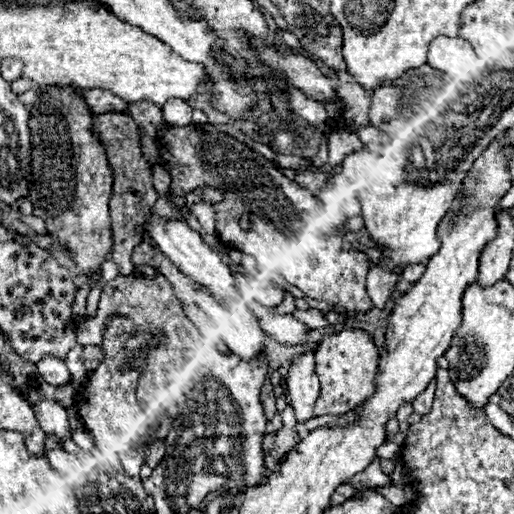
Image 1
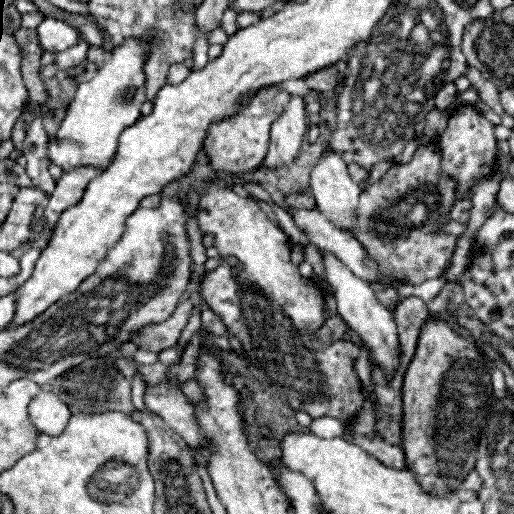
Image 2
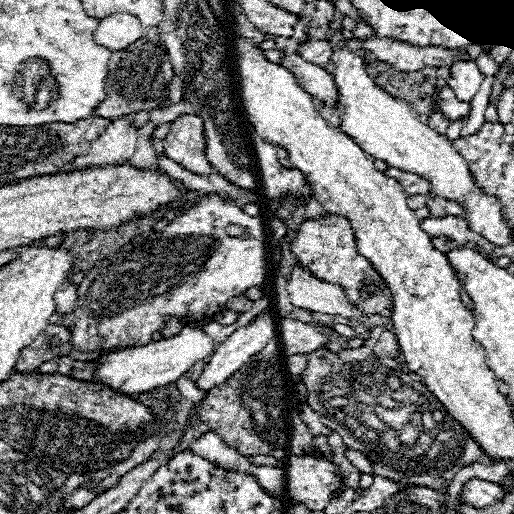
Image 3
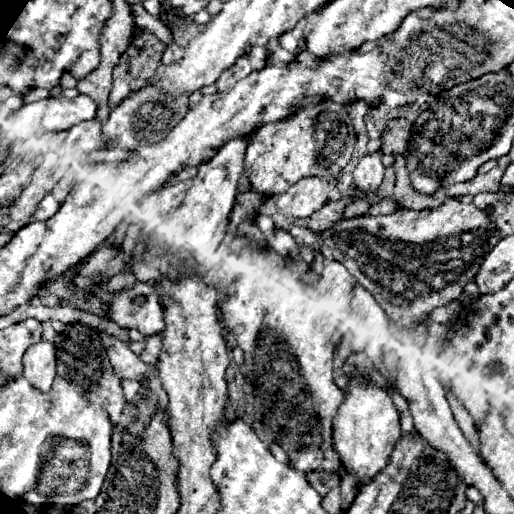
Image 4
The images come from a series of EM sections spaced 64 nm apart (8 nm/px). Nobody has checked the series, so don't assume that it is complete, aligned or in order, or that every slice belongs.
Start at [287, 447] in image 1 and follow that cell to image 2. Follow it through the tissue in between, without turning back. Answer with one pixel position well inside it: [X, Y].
[325, 78]

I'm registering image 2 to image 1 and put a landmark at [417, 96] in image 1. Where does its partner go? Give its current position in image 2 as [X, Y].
[90, 382]

